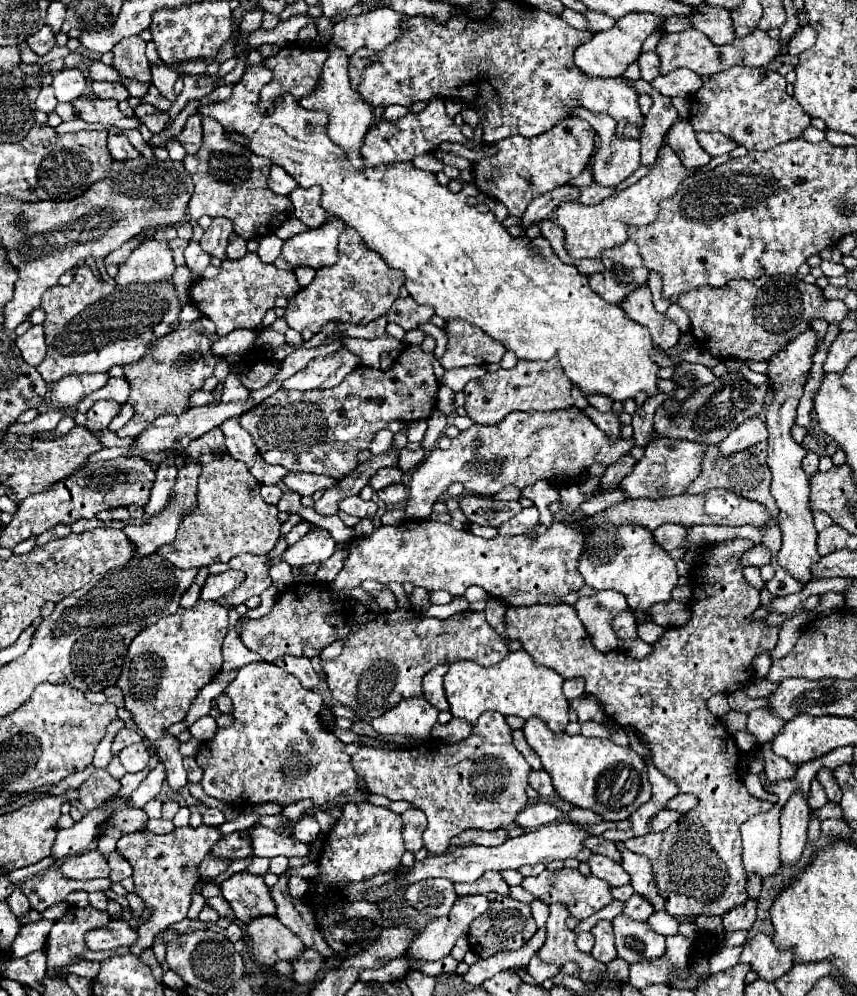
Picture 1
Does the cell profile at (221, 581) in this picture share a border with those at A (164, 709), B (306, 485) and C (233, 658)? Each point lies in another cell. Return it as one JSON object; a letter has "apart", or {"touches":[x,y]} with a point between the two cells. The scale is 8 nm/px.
{"A":{"touches":[210,600]},"B":"apart","C":"apart"}

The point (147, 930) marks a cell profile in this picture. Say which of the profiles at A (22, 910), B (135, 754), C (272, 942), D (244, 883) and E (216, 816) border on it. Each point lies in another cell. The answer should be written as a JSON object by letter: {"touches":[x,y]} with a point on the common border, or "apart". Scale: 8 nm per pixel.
{"A":"apart","B":"apart","C":"apart","D":"apart","E":{"touches":[210,825]}}

